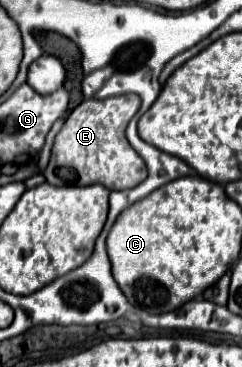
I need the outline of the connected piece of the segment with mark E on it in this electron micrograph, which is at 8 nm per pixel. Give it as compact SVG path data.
M134 93L108 99L86 99L66 119L56 135L52 157L44 169L50 185L94 185L100 183L114 189L132 189L146 179L146 163L130 147L124 129L140 107L140 97Z

